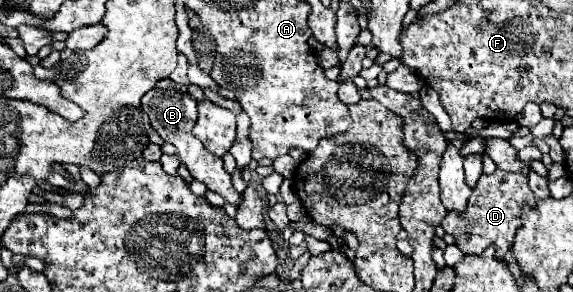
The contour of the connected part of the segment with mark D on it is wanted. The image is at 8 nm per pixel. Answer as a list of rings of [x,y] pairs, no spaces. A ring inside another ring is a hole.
[[[496,170],[494,174],[482,174],[478,184],[472,190],[468,200],[468,208],[462,216],[448,214],[442,220],[442,228],[448,234],[456,236],[456,244],[464,254],[482,254],[482,250],[490,244],[496,244],[496,258],[504,258],[508,246],[514,242],[516,228],[520,226],[520,214],[524,206],[534,206],[536,198],[528,186],[526,174],[512,174],[504,170]]]

